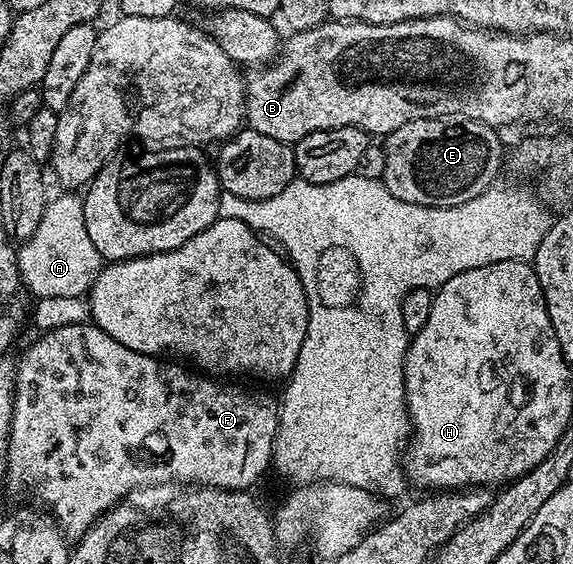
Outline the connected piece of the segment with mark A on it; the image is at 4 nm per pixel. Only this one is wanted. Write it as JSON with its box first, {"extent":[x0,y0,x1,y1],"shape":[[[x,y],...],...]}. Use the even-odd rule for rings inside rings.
{"extent":[17,193,103,298],"shape":[[[75,193],[54,196],[44,209],[33,237],[26,238],[22,245],[17,251],[20,280],[36,298],[80,298],[90,290],[95,274],[103,266],[100,252],[90,242],[89,231],[85,228],[82,198]]]}

